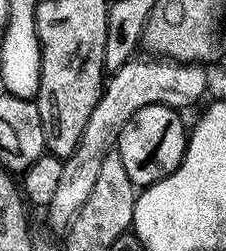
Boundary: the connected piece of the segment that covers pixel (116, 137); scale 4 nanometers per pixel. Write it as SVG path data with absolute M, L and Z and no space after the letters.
M142 58L133 59L109 78L103 99L99 101L98 107L90 117L78 151L65 160L57 194L46 210L46 216L55 234L60 232L63 234L71 228L71 224L81 213L82 207L86 205L87 199L90 199L91 192L94 191L95 184L98 183L102 165L109 154L117 148L125 127L138 111L158 105L185 111L184 109L196 104L208 89L208 75L203 70L205 68L199 64Z

